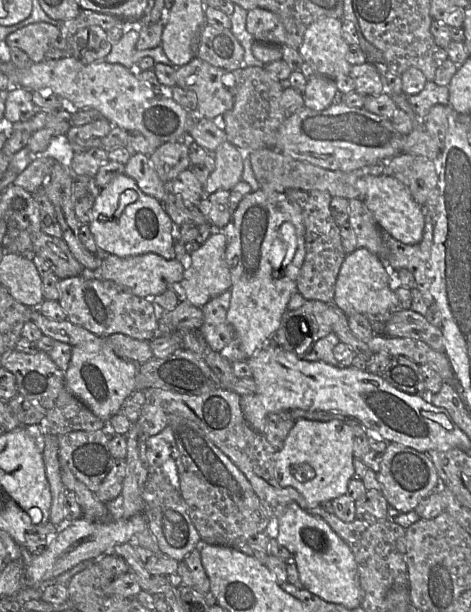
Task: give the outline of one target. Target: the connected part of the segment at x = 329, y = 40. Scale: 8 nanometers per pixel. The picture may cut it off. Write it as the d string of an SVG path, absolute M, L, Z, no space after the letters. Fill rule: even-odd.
M321 18L308 26L298 52L318 75L337 79L350 75L351 64L346 59L349 44L342 35L342 20Z

